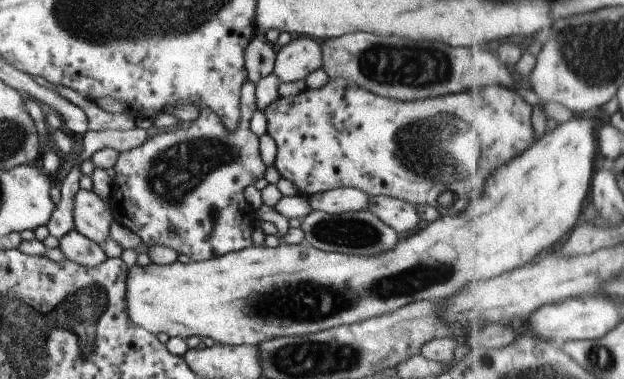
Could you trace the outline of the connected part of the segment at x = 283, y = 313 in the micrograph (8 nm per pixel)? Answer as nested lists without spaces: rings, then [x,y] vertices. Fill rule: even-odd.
[[[591,113],[591,114],[584,114],[584,116],[578,116],[578,118],[576,118],[576,119],[574,119],[574,118],[572,118],[572,119],[571,119],[571,120],[569,120],[569,121],[566,121],[566,122],[565,122],[565,123],[562,123],[562,124],[561,124],[561,125],[558,125],[558,128],[555,128],[555,129],[554,129],[554,130],[552,130],[552,129],[548,129],[548,132],[547,132],[547,133],[546,133],[546,134],[545,134],[545,135],[544,135],[544,138],[541,138],[541,139],[540,139],[540,140],[539,140],[539,141],[538,141],[538,142],[537,142],[537,143],[534,143],[534,144],[533,144],[533,145],[532,145],[532,146],[531,146],[531,147],[530,147],[530,148],[529,148],[529,149],[528,149],[528,150],[527,150],[527,151],[524,151],[524,152],[523,152],[523,153],[522,153],[522,154],[521,154],[521,155],[520,155],[520,156],[517,156],[517,157],[516,157],[516,158],[513,158],[513,159],[512,159],[512,160],[511,160],[511,161],[510,161],[510,162],[508,162],[508,163],[506,163],[506,164],[505,164],[505,165],[504,165],[504,166],[502,166],[502,167],[500,167],[500,168],[497,168],[497,169],[496,169],[496,170],[495,170],[495,171],[494,171],[494,172],[493,172],[493,173],[492,173],[492,174],[491,174],[491,175],[490,175],[490,176],[489,176],[489,177],[488,177],[488,178],[487,178],[487,179],[486,179],[486,182],[485,182],[485,191],[484,191],[484,192],[483,192],[483,195],[482,195],[482,198],[480,198],[480,200],[478,200],[478,197],[474,197],[474,198],[472,198],[472,200],[468,200],[468,204],[466,204],[466,208],[464,208],[464,210],[462,210],[462,214],[458,214],[458,216],[440,216],[440,218],[438,218],[438,220],[434,220],[434,222],[430,222],[430,224],[426,224],[426,226],[424,226],[424,228],[422,228],[422,230],[418,230],[418,232],[414,232],[414,234],[412,234],[412,233],[410,233],[410,234],[406,234],[406,235],[404,235],[404,236],[406,236],[406,238],[400,238],[400,240],[398,240],[398,242],[395,242],[395,243],[394,243],[394,244],[393,244],[393,245],[392,245],[392,246],[391,246],[391,247],[390,247],[390,248],[389,248],[389,249],[386,249],[386,250],[383,250],[383,251],[380,251],[380,252],[379,252],[379,253],[378,253],[378,254],[377,254],[377,255],[354,255],[354,254],[348,254],[348,253],[346,253],[346,252],[338,252],[338,251],[336,251],[336,250],[334,250],[334,251],[323,251],[323,250],[320,250],[320,249],[317,249],[317,248],[314,248],[314,247],[309,247],[309,246],[308,246],[308,245],[304,245],[304,244],[300,244],[300,243],[298,243],[298,244],[297,244],[297,245],[287,245],[287,244],[286,244],[286,243],[282,243],[282,242],[280,242],[280,244],[279,244],[279,245],[278,245],[278,246],[277,246],[277,247],[266,247],[266,245],[264,245],[264,244],[263,244],[263,245],[260,245],[260,246],[255,246],[255,247],[254,247],[254,246],[250,246],[250,247],[248,247],[248,248],[245,248],[245,249],[242,249],[242,250],[241,250],[241,251],[238,251],[238,252],[231,252],[231,253],[226,253],[226,254],[225,254],[225,255],[222,255],[222,256],[219,256],[219,257],[214,257],[214,258],[213,258],[213,259],[208,259],[208,260],[205,260],[205,261],[202,261],[202,262],[199,262],[199,263],[195,263],[195,262],[194,262],[194,261],[192,261],[192,262],[190,262],[190,263],[189,263],[189,264],[183,264],[183,263],[180,263],[180,262],[179,262],[179,261],[174,261],[174,262],[173,262],[173,263],[170,263],[170,264],[169,264],[169,265],[155,265],[155,264],[154,264],[154,263],[152,263],[152,262],[150,262],[150,263],[149,263],[149,264],[148,264],[148,266],[145,266],[145,267],[138,267],[138,266],[137,266],[137,265],[136,265],[136,264],[135,264],[135,265],[134,265],[134,266],[133,266],[133,267],[132,267],[132,268],[130,268],[130,269],[128,269],[128,270],[127,270],[127,279],[126,279],[126,298],[125,298],[125,303],[126,303],[126,308],[127,308],[127,310],[126,310],[126,312],[127,312],[127,317],[128,317],[128,318],[129,318],[129,319],[130,319],[130,320],[131,320],[131,321],[132,321],[132,322],[133,322],[133,324],[134,324],[134,326],[138,326],[138,328],[142,328],[142,329],[146,329],[146,330],[147,330],[147,331],[148,331],[148,332],[151,332],[151,333],[152,333],[152,334],[153,334],[153,335],[155,335],[155,334],[156,334],[156,333],[157,333],[157,332],[164,332],[164,334],[167,334],[167,335],[168,335],[168,336],[169,336],[169,337],[180,337],[180,338],[181,338],[181,339],[184,339],[184,340],[185,340],[185,338],[188,338],[188,336],[194,336],[194,335],[196,335],[196,336],[198,336],[198,337],[199,337],[199,338],[200,338],[200,339],[202,339],[202,338],[203,338],[203,337],[206,337],[206,336],[208,336],[208,338],[212,338],[212,340],[214,340],[214,342],[215,342],[215,343],[216,343],[216,344],[218,344],[218,345],[254,345],[254,346],[258,346],[258,345],[259,345],[259,344],[260,344],[260,343],[263,343],[263,342],[264,342],[264,341],[269,341],[269,340],[270,340],[270,339],[274,339],[274,338],[276,338],[276,337],[291,337],[291,336],[294,336],[294,335],[309,335],[309,334],[314,334],[314,333],[315,333],[315,332],[318,332],[318,331],[323,331],[323,330],[324,330],[324,329],[331,329],[331,328],[334,328],[334,327],[337,327],[337,326],[342,326],[342,325],[351,325],[351,324],[354,324],[354,323],[357,323],[357,322],[358,322],[358,321],[363,321],[363,320],[366,320],[366,319],[373,319],[373,318],[376,318],[376,317],[379,317],[379,316],[382,316],[382,315],[385,315],[385,314],[386,314],[386,313],[389,313],[389,312],[392,312],[392,311],[393,311],[393,310],[396,310],[396,309],[399,309],[399,308],[401,308],[401,307],[403,307],[403,306],[404,306],[404,305],[407,305],[407,304],[408,304],[408,303],[412,303],[412,302],[414,302],[414,301],[421,301],[421,300],[422,300],[422,298],[426,298],[426,300],[438,300],[438,298],[446,298],[446,296],[450,296],[450,294],[454,294],[454,292],[458,292],[458,290],[460,290],[460,288],[462,288],[462,286],[464,286],[464,284],[468,284],[468,282],[472,282],[472,280],[478,280],[478,282],[480,282],[480,280],[490,280],[490,278],[496,278],[496,276],[500,276],[500,274],[504,274],[504,272],[508,272],[508,270],[514,270],[514,268],[522,268],[522,266],[526,266],[526,264],[528,264],[528,262],[532,262],[532,260],[534,260],[534,258],[536,258],[536,256],[540,256],[540,254],[542,254],[542,252],[544,252],[544,250],[546,250],[546,248],[550,248],[550,246],[552,246],[552,244],[556,244],[556,242],[558,242],[558,240],[562,240],[562,238],[564,238],[564,236],[566,236],[566,234],[568,234],[568,232],[570,232],[570,230],[572,230],[572,228],[574,228],[574,226],[576,226],[576,224],[578,224],[578,220],[580,220],[580,216],[582,216],[582,208],[584,208],[584,200],[586,200],[586,196],[588,196],[588,192],[590,192],[590,182],[592,182],[592,172],[594,172],[594,154],[596,154],[596,150],[599,150],[599,146],[598,146],[598,143],[597,143],[597,140],[598,140],[598,139],[599,139],[599,128],[600,128],[600,127],[601,127],[601,126],[600,126],[600,125],[599,125],[599,124],[598,124],[598,123],[597,123],[597,121],[596,121],[596,120],[594,120],[594,119],[592,119],[592,114],[594,114],[594,117],[596,117],[596,114],[595,114],[595,113]],[[418,270],[430,270],[430,272],[432,272],[432,270],[442,270],[442,272],[444,272],[444,278],[442,278],[442,280],[432,280],[432,282],[428,282],[428,284],[425,284],[425,282],[426,282],[426,271],[419,271],[419,272],[418,272]]]

